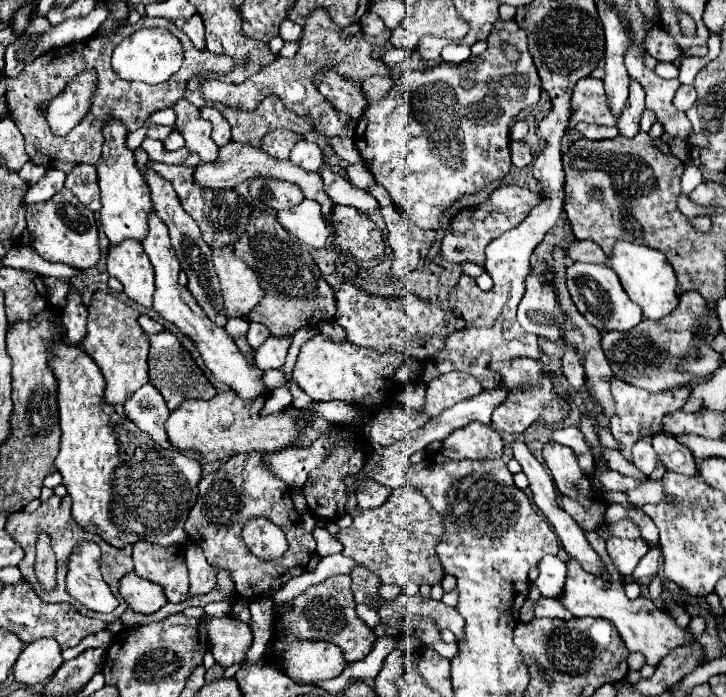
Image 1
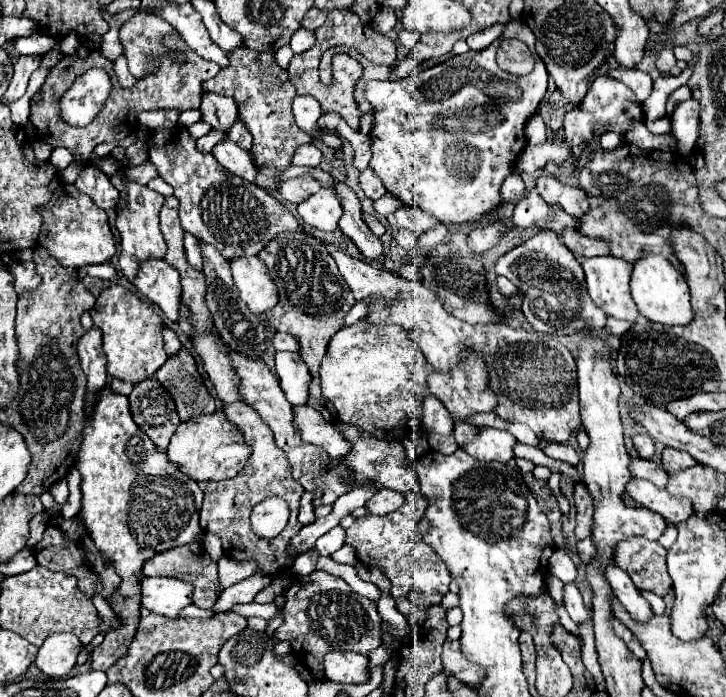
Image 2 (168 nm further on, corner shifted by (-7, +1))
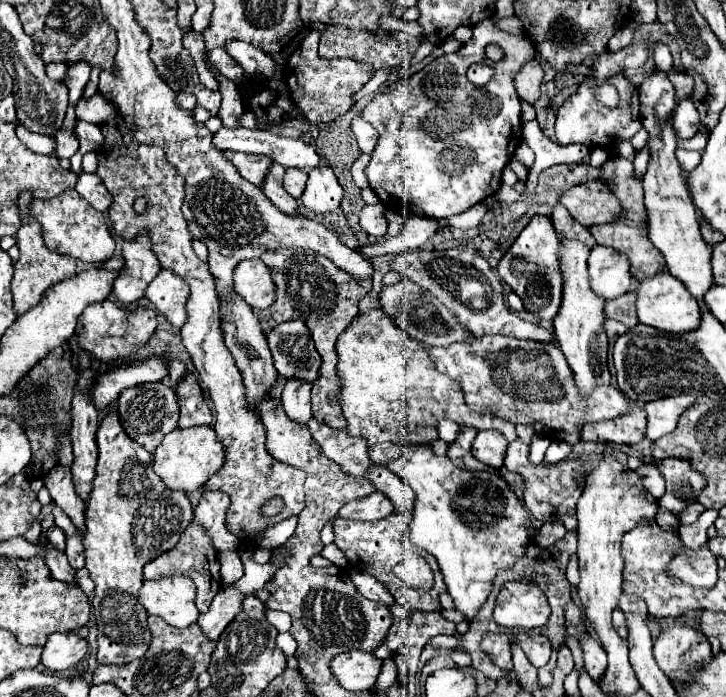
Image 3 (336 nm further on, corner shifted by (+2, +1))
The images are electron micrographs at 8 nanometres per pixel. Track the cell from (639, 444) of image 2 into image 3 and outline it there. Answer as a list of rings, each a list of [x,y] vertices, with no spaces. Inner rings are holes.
[[[625,397],[631,413],[623,415],[623,417],[615,417],[609,421],[597,421],[597,423],[589,423],[583,427],[581,431],[581,439],[583,441],[609,441],[609,443],[621,443],[621,445],[629,445],[629,443],[637,443],[643,439],[643,431],[645,431],[645,409],[641,405],[637,405],[637,401]]]

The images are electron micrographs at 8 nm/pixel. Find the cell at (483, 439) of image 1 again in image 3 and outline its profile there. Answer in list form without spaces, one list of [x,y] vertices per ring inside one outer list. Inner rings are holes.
[[[493,429],[491,431],[479,431],[475,441],[473,441],[473,457],[485,465],[499,469],[503,465],[507,445],[509,443],[507,443],[503,433],[493,431]]]

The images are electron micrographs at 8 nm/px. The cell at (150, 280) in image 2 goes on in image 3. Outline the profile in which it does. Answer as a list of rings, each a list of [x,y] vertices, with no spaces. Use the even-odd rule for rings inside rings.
[[[161,269],[159,275],[147,287],[147,299],[167,317],[171,325],[185,325],[185,303],[189,299],[189,285],[177,273],[173,273],[171,269]]]

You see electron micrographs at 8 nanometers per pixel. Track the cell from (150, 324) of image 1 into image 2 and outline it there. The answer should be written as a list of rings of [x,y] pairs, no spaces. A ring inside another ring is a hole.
[[[164,325],[162,329],[162,337],[164,337],[164,349],[168,355],[174,355],[178,349],[180,349],[180,341],[178,341],[178,335],[168,327]]]

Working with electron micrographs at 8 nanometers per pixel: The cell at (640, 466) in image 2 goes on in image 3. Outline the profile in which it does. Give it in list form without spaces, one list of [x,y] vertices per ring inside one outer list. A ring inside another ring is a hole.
[[[643,463],[643,465],[637,469],[637,475],[641,477],[643,487],[645,487],[655,499],[659,499],[659,497],[665,493],[665,479],[663,479],[661,471],[655,469],[653,465]]]

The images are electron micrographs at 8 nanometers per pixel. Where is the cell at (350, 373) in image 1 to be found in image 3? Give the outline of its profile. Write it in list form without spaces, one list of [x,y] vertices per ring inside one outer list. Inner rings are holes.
[[[369,309],[365,313],[361,313],[355,319],[355,323],[351,323],[351,327],[347,327],[345,333],[341,333],[341,337],[337,341],[337,355],[339,355],[337,373],[341,379],[341,387],[343,387],[339,401],[343,407],[343,415],[347,419],[347,433],[365,437],[369,445],[377,445],[383,441],[401,443],[401,445],[405,445],[405,443],[433,443],[439,439],[439,433],[437,433],[439,419],[451,419],[457,425],[475,427],[477,431],[497,429],[507,437],[507,441],[517,439],[513,423],[507,423],[505,419],[499,419],[491,413],[471,411],[465,405],[463,389],[459,387],[459,383],[455,383],[447,375],[439,373],[435,369],[427,349],[421,343],[411,341],[403,331],[399,331],[399,327],[395,327],[395,323],[391,323],[391,319],[387,315],[383,315],[381,309]]]

